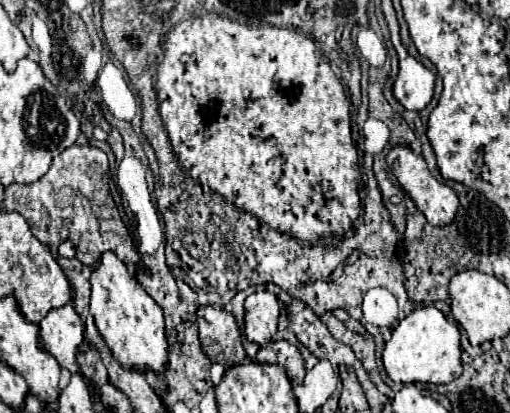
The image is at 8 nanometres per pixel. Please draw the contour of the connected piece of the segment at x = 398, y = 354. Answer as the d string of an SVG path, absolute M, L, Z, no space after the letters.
M423 307L411 311L399 325L393 329L391 339L383 349L383 365L387 375L395 383L449 383L463 371L461 367L461 333L459 327L435 309Z

